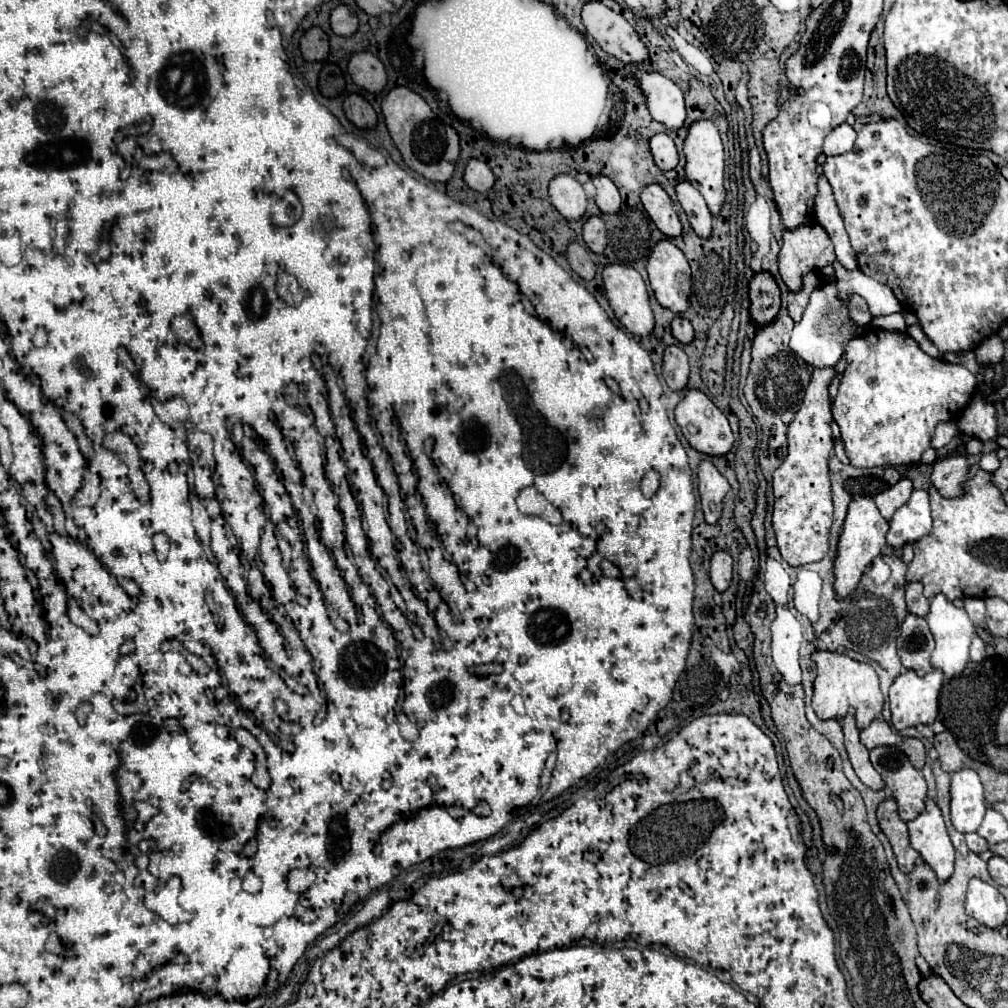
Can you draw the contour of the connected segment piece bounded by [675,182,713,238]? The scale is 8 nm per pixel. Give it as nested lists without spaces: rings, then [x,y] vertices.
[[[679,182],[675,190],[677,190],[677,198],[679,198],[693,230],[697,232],[697,236],[709,238],[713,216],[705,204],[705,198],[701,196],[701,192],[695,186],[691,186],[689,182]]]

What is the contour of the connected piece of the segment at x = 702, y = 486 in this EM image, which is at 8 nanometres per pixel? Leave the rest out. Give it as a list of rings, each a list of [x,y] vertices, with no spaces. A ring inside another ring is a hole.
[[[713,462],[699,464],[699,496],[707,524],[715,524],[723,512],[723,498],[731,490],[727,478],[715,468]]]

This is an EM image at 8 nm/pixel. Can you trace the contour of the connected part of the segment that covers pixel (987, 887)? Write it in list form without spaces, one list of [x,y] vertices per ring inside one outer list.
[[[979,878],[969,882],[965,912],[989,928],[1001,928],[1007,920],[1007,904],[999,890]]]

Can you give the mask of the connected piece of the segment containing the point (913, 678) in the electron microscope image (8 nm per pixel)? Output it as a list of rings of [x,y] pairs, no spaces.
[[[913,670],[899,674],[889,688],[893,726],[897,730],[919,724],[931,726],[939,712],[941,684],[943,672],[939,670],[933,670],[923,678]]]

